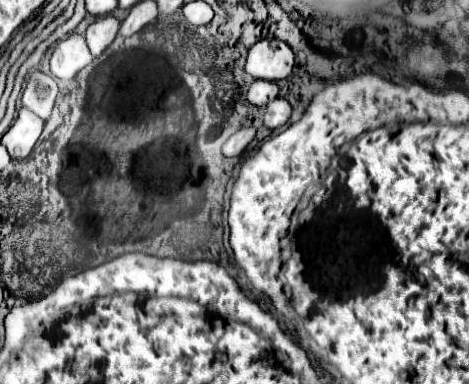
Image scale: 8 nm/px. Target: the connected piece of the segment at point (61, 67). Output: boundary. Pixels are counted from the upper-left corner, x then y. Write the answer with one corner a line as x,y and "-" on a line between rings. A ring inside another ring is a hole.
70,34
60,40
50,58
50,72
60,80
74,80
76,74
92,62
92,54
86,46
84,36

